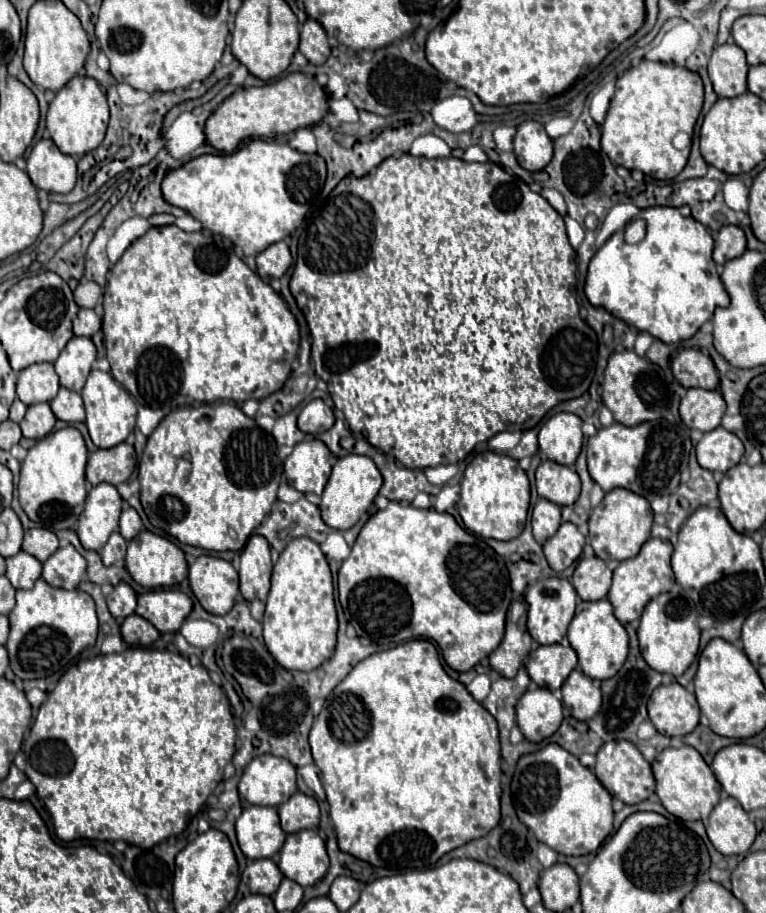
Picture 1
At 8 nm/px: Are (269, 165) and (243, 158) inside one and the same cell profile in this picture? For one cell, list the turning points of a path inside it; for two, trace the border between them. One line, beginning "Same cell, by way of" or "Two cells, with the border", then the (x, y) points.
Same cell, by way of (249, 167)

